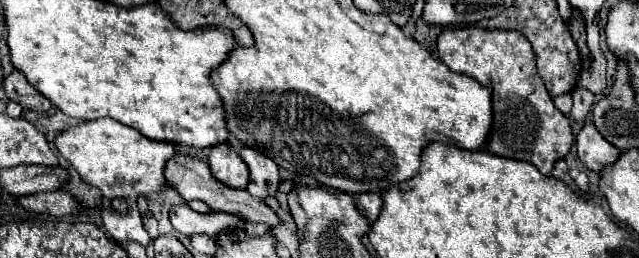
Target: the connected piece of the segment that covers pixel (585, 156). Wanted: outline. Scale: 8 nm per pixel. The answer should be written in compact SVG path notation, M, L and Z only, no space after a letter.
M587 123L579 131L575 143L579 159L593 171L599 171L607 163L615 163L615 157L619 157L619 149L615 149L607 139L603 139L595 131L593 123Z

